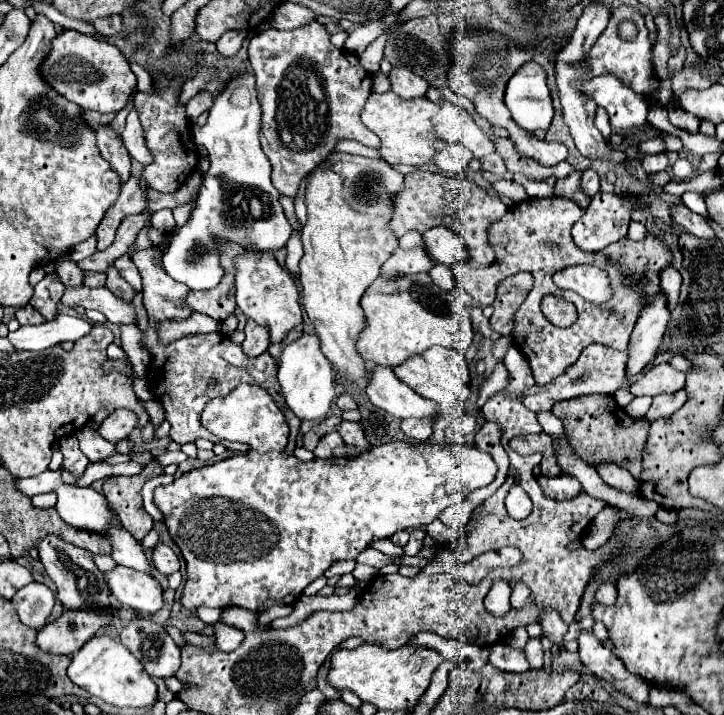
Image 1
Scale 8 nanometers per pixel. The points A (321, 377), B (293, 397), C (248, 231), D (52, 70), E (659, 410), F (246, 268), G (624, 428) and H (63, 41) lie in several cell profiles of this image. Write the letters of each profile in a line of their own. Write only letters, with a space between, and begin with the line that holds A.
A B
C
D H
E
F
G

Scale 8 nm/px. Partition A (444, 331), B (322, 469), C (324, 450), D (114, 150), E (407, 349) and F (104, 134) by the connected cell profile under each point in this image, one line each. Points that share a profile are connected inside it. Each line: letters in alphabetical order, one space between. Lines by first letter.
A E
B
C
D F

